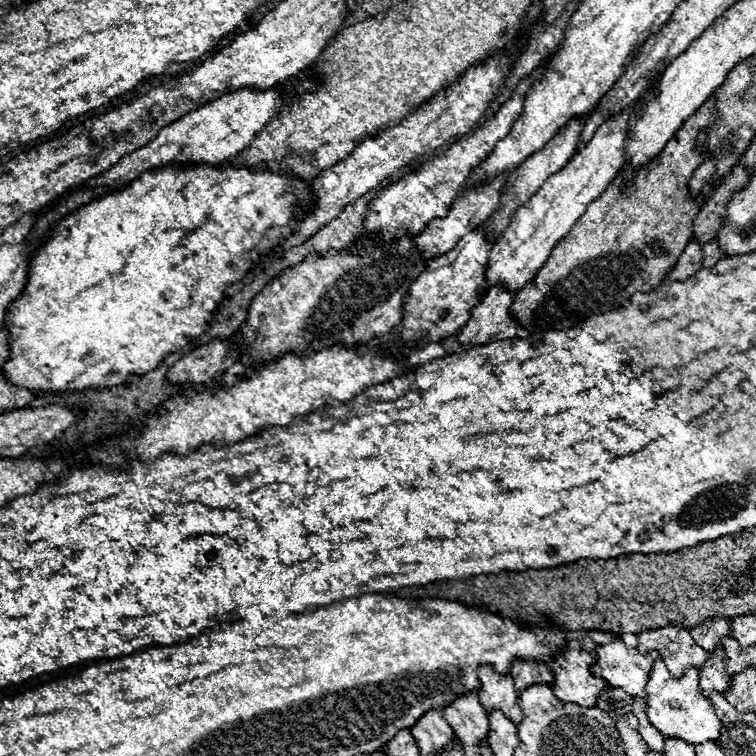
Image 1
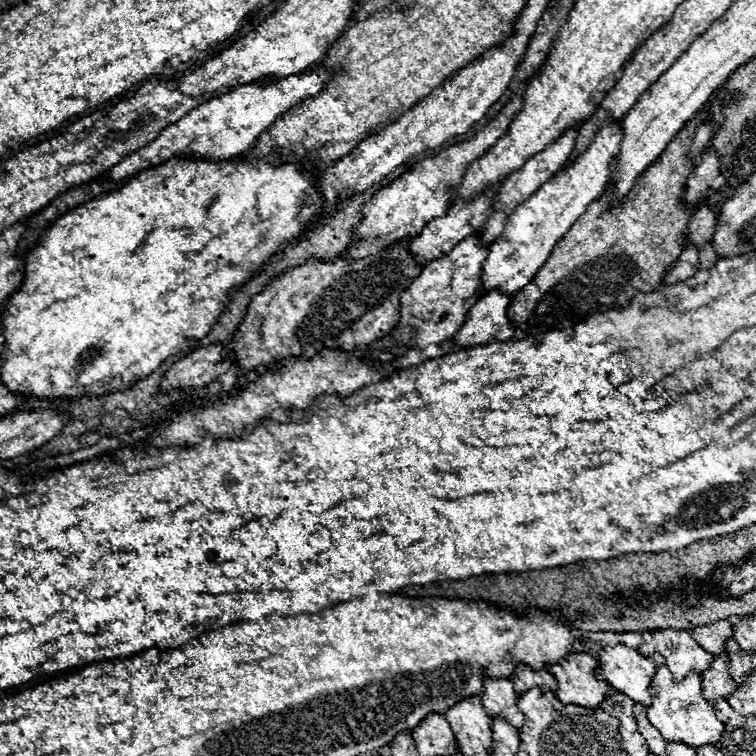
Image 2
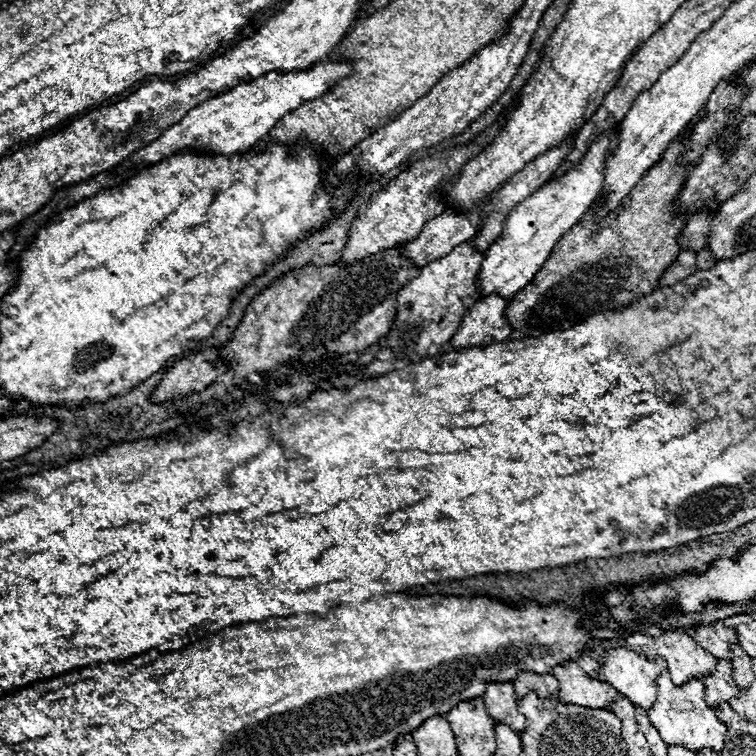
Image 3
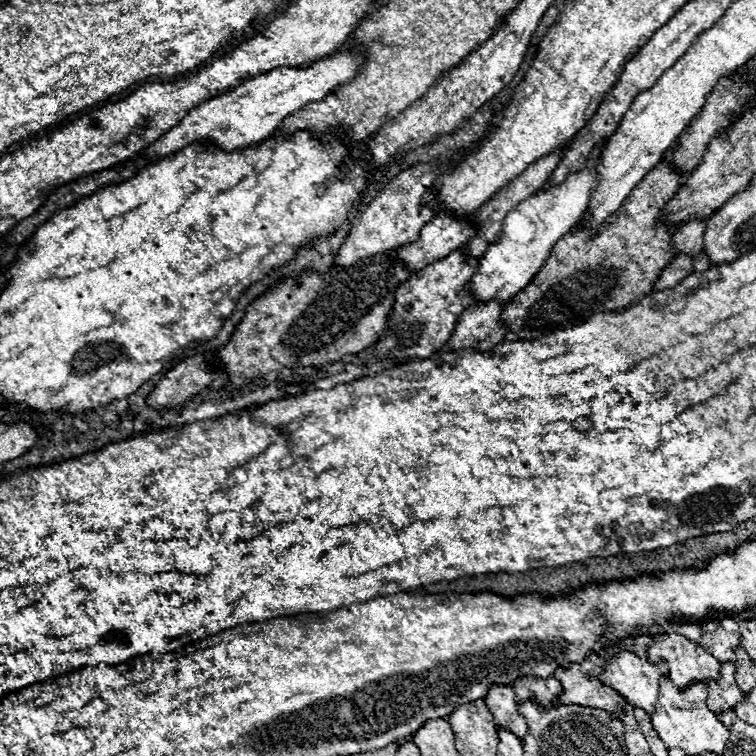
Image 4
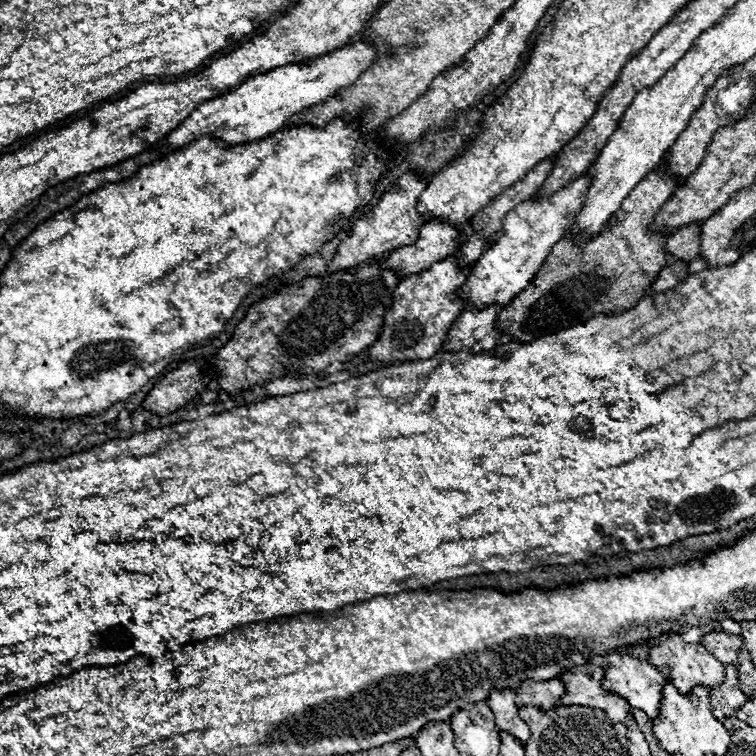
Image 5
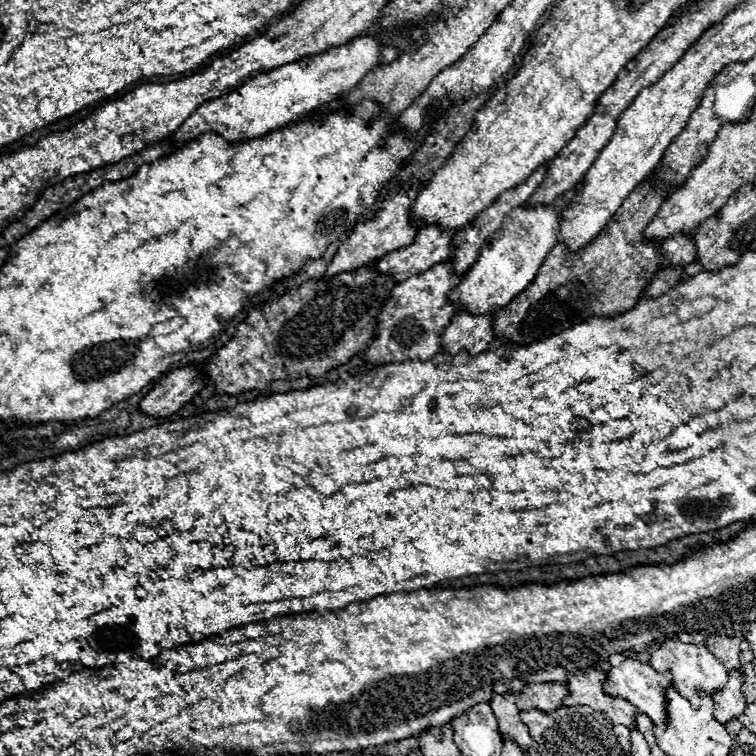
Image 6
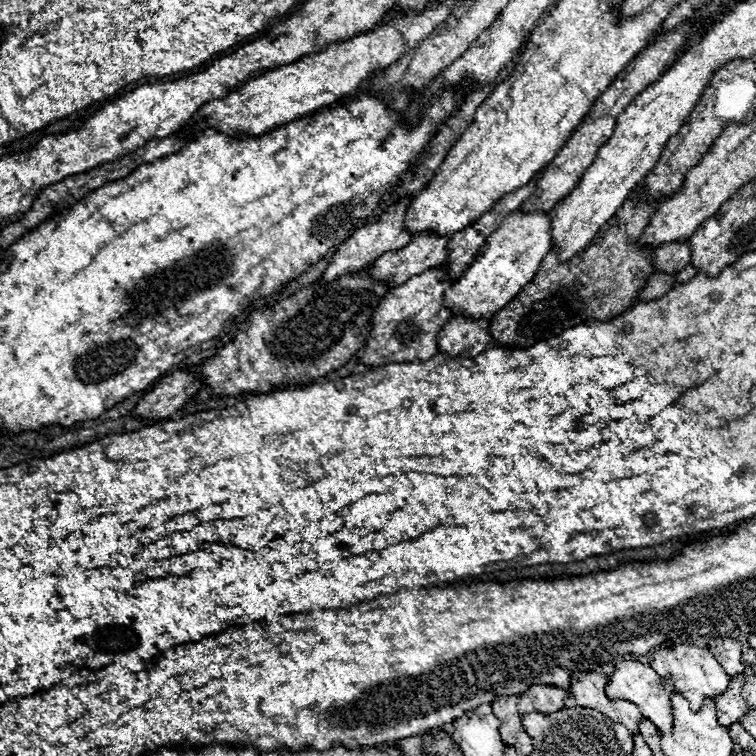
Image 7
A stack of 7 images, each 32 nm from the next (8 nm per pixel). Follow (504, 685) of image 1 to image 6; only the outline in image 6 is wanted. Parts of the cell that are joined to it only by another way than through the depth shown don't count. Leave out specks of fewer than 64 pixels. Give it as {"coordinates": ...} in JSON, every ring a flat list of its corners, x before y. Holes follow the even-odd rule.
{"coordinates":[[498,694,490,700,490,708,498,720,498,728,504,738,518,744,518,748,526,754,530,748,528,728,520,720,520,712,516,708,516,694]]}

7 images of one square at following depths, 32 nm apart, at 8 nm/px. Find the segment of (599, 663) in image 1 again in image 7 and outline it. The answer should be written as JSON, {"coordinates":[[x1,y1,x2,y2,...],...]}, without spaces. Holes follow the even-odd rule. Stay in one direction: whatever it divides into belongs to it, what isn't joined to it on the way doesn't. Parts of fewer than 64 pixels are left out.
{"coordinates":[[628,660,628,662,620,662,618,668,614,670,608,686,606,686,606,696,610,696,610,700,626,700,632,702,640,708,640,712,662,732,662,734,670,734,674,728,674,714,672,714,672,692,674,686,670,682,662,684,662,680,658,678,658,674,650,668,644,666,636,660]]}

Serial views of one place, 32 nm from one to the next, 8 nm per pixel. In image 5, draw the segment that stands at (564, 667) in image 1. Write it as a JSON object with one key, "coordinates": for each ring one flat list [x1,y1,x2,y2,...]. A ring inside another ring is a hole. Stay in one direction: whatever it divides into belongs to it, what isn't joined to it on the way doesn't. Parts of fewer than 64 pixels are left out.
{"coordinates":[[596,666,572,668,564,672,562,682,566,686,566,696,562,696,564,706,590,706,594,710,604,710,612,722,628,724,628,716,632,714,632,706,602,688,604,670]]}

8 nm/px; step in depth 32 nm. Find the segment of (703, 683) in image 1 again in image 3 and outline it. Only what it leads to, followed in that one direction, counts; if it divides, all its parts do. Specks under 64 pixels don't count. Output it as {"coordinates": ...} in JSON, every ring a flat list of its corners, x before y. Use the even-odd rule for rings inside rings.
{"coordinates":[[718,660,718,668,714,672,714,676,704,680,706,686,706,702,718,710,720,702,730,704,730,700,738,698,740,688,736,686,734,678,732,678,732,664,730,662,722,662]]}

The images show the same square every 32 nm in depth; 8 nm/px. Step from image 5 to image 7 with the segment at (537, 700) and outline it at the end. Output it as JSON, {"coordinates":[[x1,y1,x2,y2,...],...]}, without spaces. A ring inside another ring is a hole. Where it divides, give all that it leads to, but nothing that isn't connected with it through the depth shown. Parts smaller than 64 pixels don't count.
{"coordinates":[[530,686,524,694,520,694,520,700,518,700,518,712,524,716,524,714,530,714,530,712,540,712,540,714,554,714,564,706,564,700,568,698,570,694,566,690,560,690,560,688,554,688,554,686]]}

